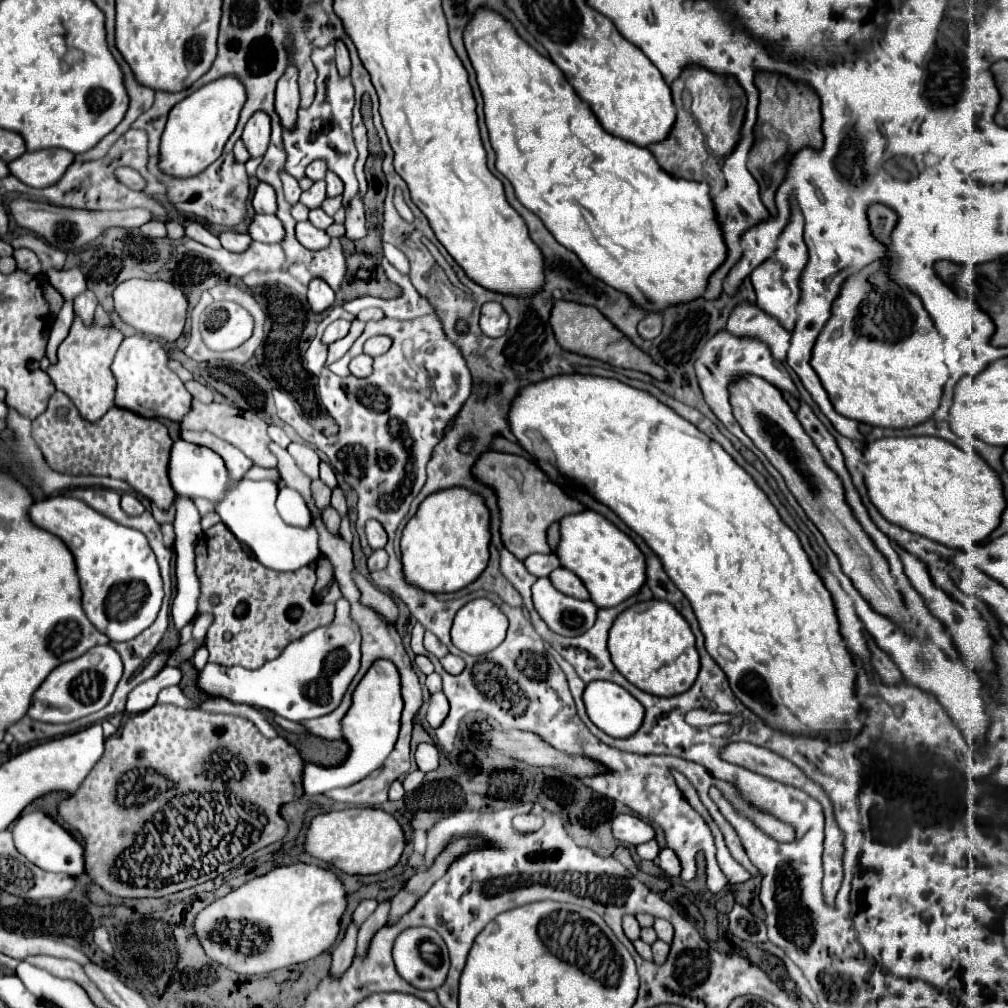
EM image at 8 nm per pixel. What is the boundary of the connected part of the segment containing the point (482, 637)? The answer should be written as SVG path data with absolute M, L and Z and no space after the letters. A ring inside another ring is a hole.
M476 598L464 604L452 626L452 642L466 654L486 654L506 638L508 618L488 598Z

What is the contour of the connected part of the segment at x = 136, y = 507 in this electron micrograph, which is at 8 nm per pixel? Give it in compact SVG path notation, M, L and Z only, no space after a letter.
M122 494L122 510L130 516L138 516L144 512L144 506L134 494Z

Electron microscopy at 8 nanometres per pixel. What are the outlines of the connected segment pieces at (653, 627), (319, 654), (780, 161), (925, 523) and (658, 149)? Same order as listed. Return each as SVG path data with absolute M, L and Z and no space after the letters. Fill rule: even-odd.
M662 600L642 602L634 606L634 612L622 612L610 628L608 650L614 666L630 684L656 696L686 692L700 672L700 658L688 622L672 604Z
M340 598L336 602L336 618L328 626L320 626L306 636L290 642L282 654L270 662L266 662L262 668L248 670L242 666L222 666L222 664L206 664L196 678L196 686L208 694L210 698L226 698L232 704L248 704L256 708L270 710L278 716L284 716L294 722L310 720L310 718L320 718L336 710L348 690L348 684L356 676L360 668L360 630L358 624L350 616L350 604L348 600Z
M760 72L760 76L756 76L756 86L760 90L760 106L758 106L758 124L754 128L756 142L748 156L748 168L750 174L756 178L756 182L760 184L760 196L770 216L778 216L774 194L782 184L782 180L786 178L786 168L790 160L802 148L820 150L824 144L824 136L820 130L822 124L820 100L812 88L806 88L806 84L794 84L792 80L784 80L768 72Z
M908 436L908 438L882 438L866 446L864 452L868 466L862 468L864 482L870 492L872 504L902 528L912 528L916 534L932 538L948 548L968 548L988 538L1000 524L1006 508L1006 498L998 474L976 452L966 452L948 440L936 436Z
M688 66L684 72L678 76L678 80L672 84L672 98L676 106L676 122L674 128L668 136L668 140L658 142L648 146L648 150L654 154L658 164L672 176L684 178L684 180L696 180L696 182L706 182L712 188L712 196L720 194L724 188L724 174L722 174L722 162L732 154L736 144L742 138L742 124L744 124L744 114L746 114L746 94L738 86L734 78L724 78L718 74L708 72L706 68L700 66Z

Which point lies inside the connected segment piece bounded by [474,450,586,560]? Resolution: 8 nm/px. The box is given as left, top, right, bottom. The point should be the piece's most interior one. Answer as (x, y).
(529, 502)

